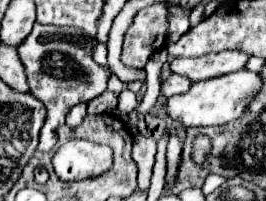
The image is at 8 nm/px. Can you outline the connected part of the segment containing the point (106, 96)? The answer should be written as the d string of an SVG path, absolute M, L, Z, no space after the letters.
M106 91L87 103L88 114L101 114L117 107L118 96Z

